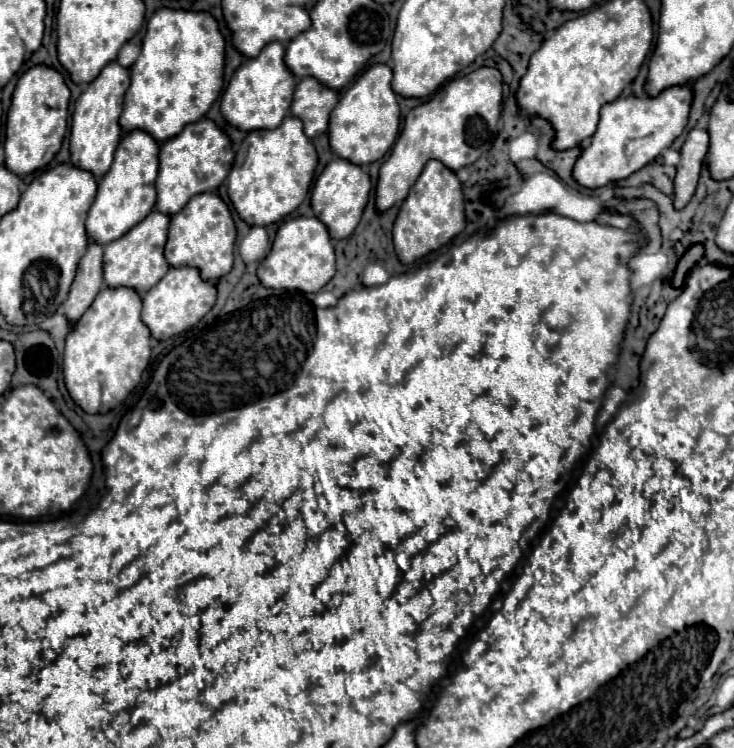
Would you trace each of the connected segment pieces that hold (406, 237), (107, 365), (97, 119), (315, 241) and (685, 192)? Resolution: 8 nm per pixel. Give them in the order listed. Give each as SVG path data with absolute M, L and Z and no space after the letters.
M429 160L411 188L409 196L399 208L395 226L393 226L393 244L395 254L401 264L411 264L425 254L441 248L451 238L455 238L465 228L465 204L461 182L455 172L443 166L439 160Z
M103 288L89 310L75 322L63 352L65 388L87 414L117 408L139 384L151 356L151 334L141 320L141 298L133 288Z
M111 62L101 70L101 74L91 84L87 84L87 88L75 102L75 110L71 116L71 138L69 138L71 164L75 164L75 168L91 172L95 178L101 178L113 162L113 152L121 138L119 114L123 110L123 98L127 88L129 88L129 70L119 66L117 62Z
M293 218L281 224L269 256L259 264L257 276L265 288L319 292L335 274L335 252L327 228L319 218Z
M693 128L681 148L681 162L677 166L677 174L673 180L673 206L681 210L687 206L691 196L695 194L701 166L705 162L705 154L709 148L707 130Z

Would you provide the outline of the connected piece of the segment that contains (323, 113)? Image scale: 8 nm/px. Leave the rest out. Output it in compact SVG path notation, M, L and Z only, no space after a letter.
M303 78L297 82L291 116L303 120L305 136L313 138L317 134L325 134L329 124L329 112L337 104L337 92L323 88L315 78Z

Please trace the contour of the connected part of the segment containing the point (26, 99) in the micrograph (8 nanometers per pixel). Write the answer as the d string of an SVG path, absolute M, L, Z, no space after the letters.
M33 66L19 78L5 122L5 164L11 172L27 176L53 160L67 132L69 96L63 76L49 66Z

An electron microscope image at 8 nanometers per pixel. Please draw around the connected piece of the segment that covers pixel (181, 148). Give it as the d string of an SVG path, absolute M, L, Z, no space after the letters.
M203 118L195 124L183 128L183 132L161 144L159 150L159 176L155 180L157 188L157 210L173 216L183 210L187 200L195 194L215 192L217 186L227 178L233 164L233 150L229 138L217 128L215 122Z

